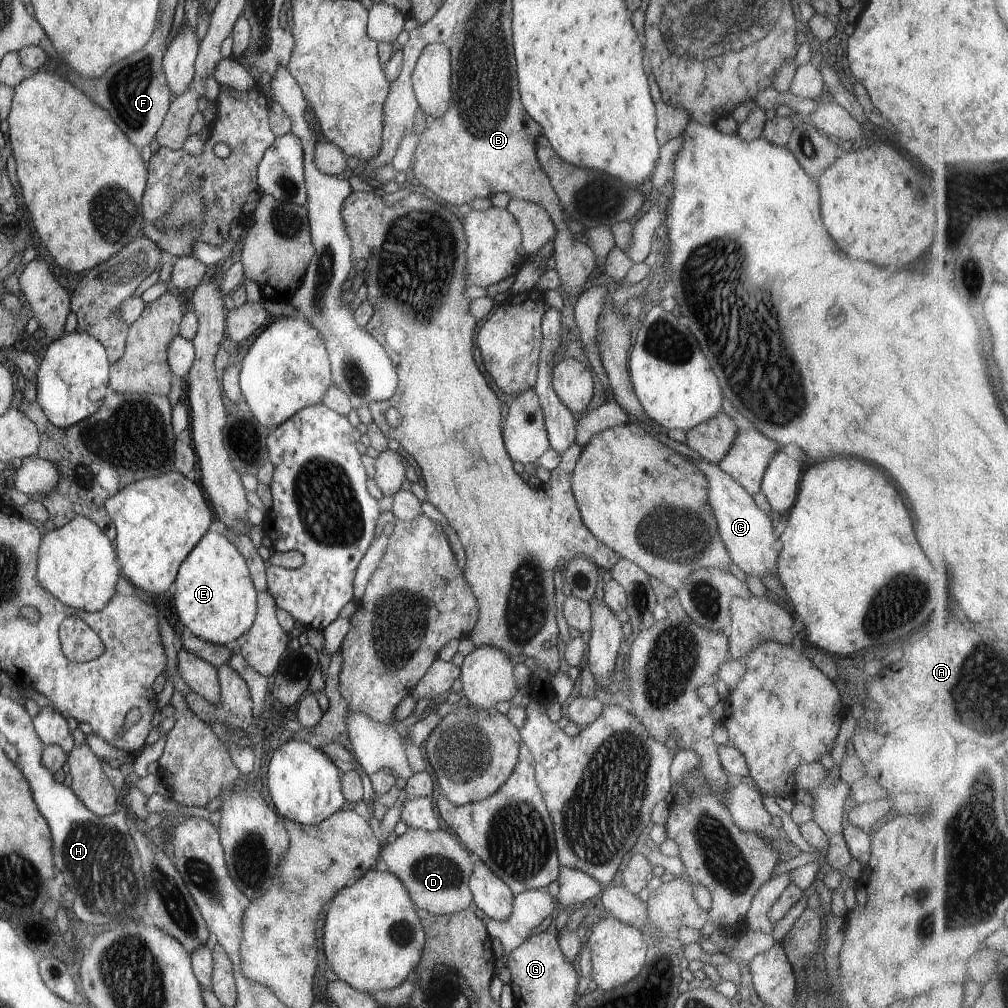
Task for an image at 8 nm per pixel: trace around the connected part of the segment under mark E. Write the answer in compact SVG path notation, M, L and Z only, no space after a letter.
M217 527L207 530L189 551L185 560L179 565L173 583L175 590L172 598L176 614L193 636L218 645L234 646L238 636L251 626L256 613L257 592L250 579L245 559Z

